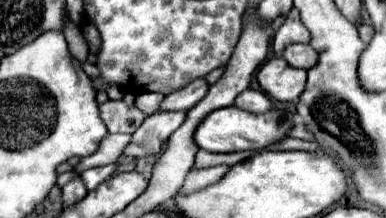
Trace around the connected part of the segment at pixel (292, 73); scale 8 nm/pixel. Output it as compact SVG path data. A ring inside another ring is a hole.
M272 58L260 66L256 80L270 98L290 102L304 90L306 72L300 68L292 68L284 58Z

